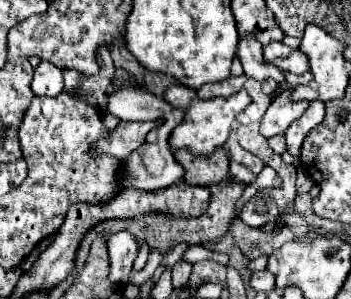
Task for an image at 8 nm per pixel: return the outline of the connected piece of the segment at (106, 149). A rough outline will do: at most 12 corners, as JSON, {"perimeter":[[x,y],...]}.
{"perimeter":[[121,121],[93,151],[127,159],[157,123]]}

